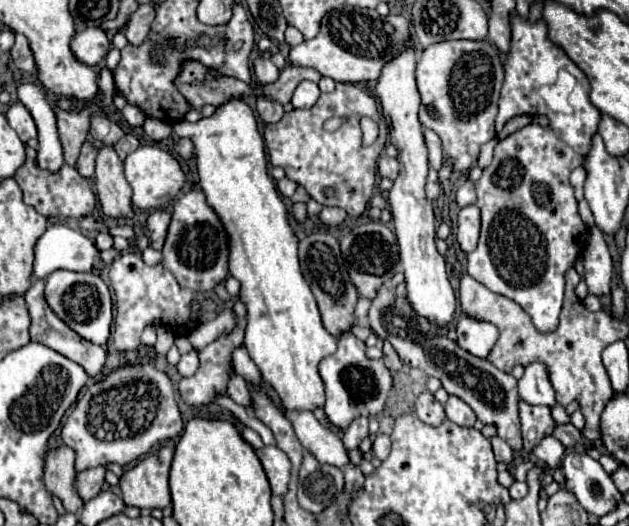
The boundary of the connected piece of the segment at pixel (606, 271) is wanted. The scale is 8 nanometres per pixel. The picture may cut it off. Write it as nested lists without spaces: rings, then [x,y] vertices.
[[[595,226],[589,228],[584,252],[584,280],[590,294],[604,296],[610,294],[612,278],[612,258],[606,246],[603,233]]]

